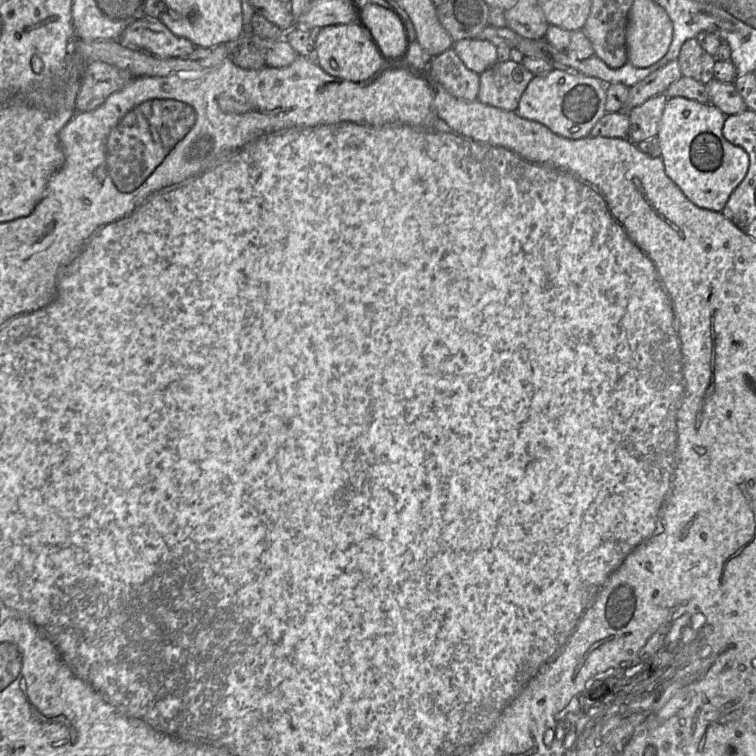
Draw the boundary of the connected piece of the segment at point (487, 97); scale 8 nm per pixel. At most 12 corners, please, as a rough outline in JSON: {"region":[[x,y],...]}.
{"region":[[497,62],[479,74],[477,101],[516,112],[534,74]]}

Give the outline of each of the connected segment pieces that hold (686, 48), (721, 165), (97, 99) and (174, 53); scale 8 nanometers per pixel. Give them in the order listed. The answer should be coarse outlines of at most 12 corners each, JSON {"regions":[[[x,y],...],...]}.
{"regions":[[[697,38],[681,47],[677,62],[682,76],[708,83],[714,56]],[[669,97],[656,135],[667,176],[723,211],[749,168],[710,103]],[[102,61],[88,62],[77,112],[99,107],[135,79]],[[159,19],[129,24],[118,40],[159,58],[185,57],[196,48]]]}

